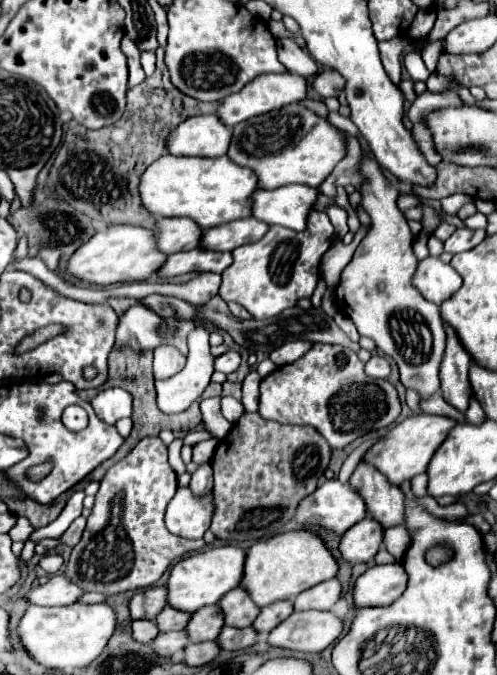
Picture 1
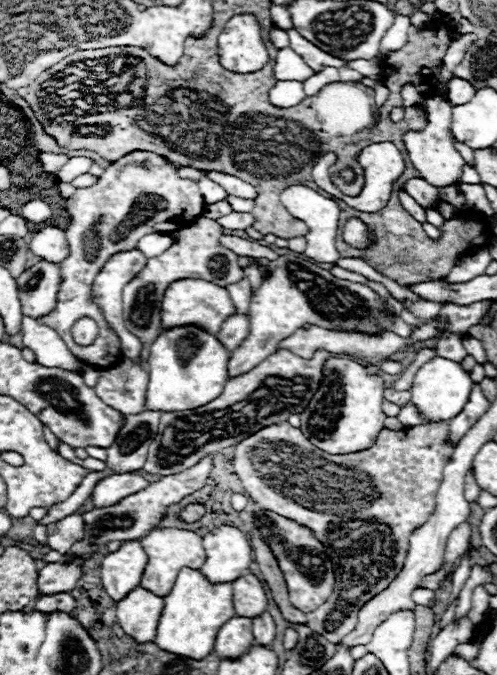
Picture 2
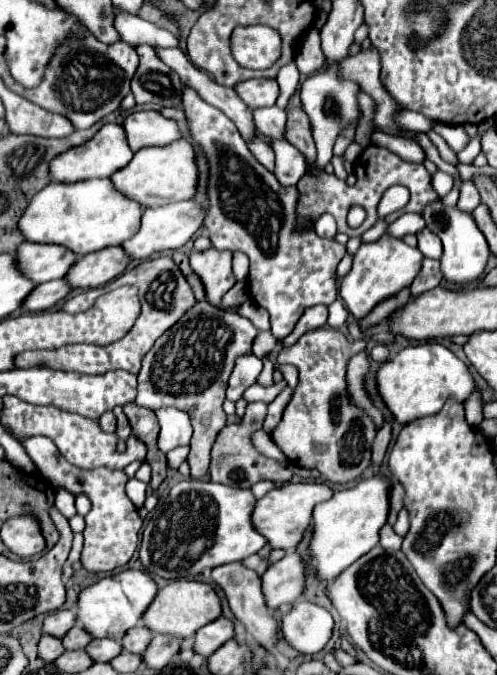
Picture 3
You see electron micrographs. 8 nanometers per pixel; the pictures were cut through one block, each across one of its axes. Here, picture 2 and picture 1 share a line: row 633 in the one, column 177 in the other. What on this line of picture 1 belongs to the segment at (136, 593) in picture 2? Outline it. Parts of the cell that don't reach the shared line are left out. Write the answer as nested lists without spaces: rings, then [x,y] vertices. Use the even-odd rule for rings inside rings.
[[[202,114],[202,116],[192,116],[184,122],[180,122],[166,138],[168,152],[174,156],[208,156],[208,158],[218,158],[224,156],[230,144],[230,130],[222,126],[216,114]]]

